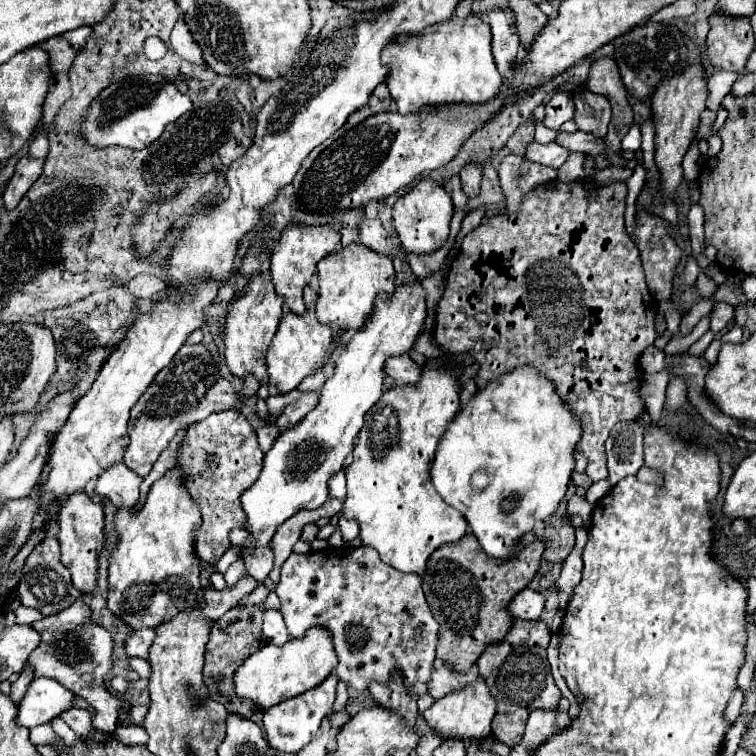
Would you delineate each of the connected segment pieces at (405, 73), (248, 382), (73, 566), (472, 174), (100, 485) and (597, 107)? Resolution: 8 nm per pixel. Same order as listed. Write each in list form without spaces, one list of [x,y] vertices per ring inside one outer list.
[[[480,15],[464,19],[450,17],[420,35],[400,35],[384,51],[382,63],[388,67],[386,85],[400,113],[412,113],[424,105],[440,103],[486,103],[494,99],[502,85],[490,47],[492,35]]]
[[[248,375],[248,377],[244,379],[244,383],[242,383],[242,391],[240,391],[240,393],[242,393],[244,399],[250,399],[250,397],[256,395],[258,387],[260,387],[260,383],[254,379],[254,375]]]
[[[76,493],[64,499],[58,513],[58,541],[62,551],[62,563],[72,573],[72,583],[78,591],[90,593],[98,579],[98,553],[104,547],[104,513],[102,505],[94,503],[86,493]]]
[[[470,163],[466,167],[462,167],[460,171],[460,179],[462,179],[462,189],[468,197],[476,197],[480,193],[480,181],[482,181],[482,169],[476,163]]]
[[[116,463],[108,467],[96,481],[96,493],[112,501],[116,507],[132,507],[140,497],[142,477],[126,467],[126,463]]]
[[[582,85],[574,93],[574,105],[576,105],[576,113],[574,113],[576,127],[584,133],[592,133],[594,137],[602,139],[606,135],[606,127],[612,115],[608,99],[592,93],[586,85]]]

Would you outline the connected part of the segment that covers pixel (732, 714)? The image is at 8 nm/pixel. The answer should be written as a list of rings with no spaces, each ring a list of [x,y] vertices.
[[[737,687],[735,690],[724,714],[725,721],[727,722],[736,722],[739,714],[740,707],[742,706],[744,697],[740,687]]]

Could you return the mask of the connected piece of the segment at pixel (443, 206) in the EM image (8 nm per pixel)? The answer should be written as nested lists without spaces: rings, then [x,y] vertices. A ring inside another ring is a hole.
[[[432,179],[418,181],[408,193],[398,197],[398,201],[392,205],[394,227],[396,227],[396,233],[400,237],[404,251],[426,255],[442,247],[448,239],[452,213],[454,213],[454,203],[450,199],[450,193],[442,185],[438,185]]]

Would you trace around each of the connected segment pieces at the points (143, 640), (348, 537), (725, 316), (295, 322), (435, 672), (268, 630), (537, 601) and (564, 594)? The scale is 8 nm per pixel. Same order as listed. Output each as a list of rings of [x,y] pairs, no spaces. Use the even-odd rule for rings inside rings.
[[[142,627],[142,629],[134,631],[124,643],[124,649],[126,649],[128,657],[146,659],[148,657],[148,647],[152,645],[152,639],[154,639],[154,631],[148,629],[148,627]]]
[[[340,517],[340,533],[342,533],[342,541],[344,541],[344,543],[352,543],[354,539],[358,539],[358,535],[360,535],[360,525],[358,525],[358,521]]]
[[[716,301],[714,303],[714,307],[712,307],[712,311],[710,311],[710,330],[717,334],[730,322],[730,320],[734,317],[734,307],[729,305],[728,303],[720,303],[720,301]]]
[[[306,285],[304,287],[304,303],[306,303],[306,313],[296,315],[292,311],[284,313],[278,325],[278,331],[272,337],[272,343],[266,351],[266,367],[268,367],[268,377],[270,383],[280,389],[280,393],[288,393],[296,389],[296,385],[306,377],[322,369],[322,365],[330,357],[330,345],[332,345],[332,331],[328,325],[322,325],[316,315],[314,315],[314,303],[316,303],[318,293]]]
[[[436,663],[432,669],[432,679],[428,683],[428,693],[434,699],[440,699],[444,695],[448,695],[450,691],[454,691],[456,687],[464,687],[476,680],[479,673],[477,664],[475,663],[468,673],[458,673],[454,671],[450,665],[446,663]]]
[[[266,609],[264,611],[262,631],[270,639],[270,643],[274,643],[274,645],[284,645],[290,639],[286,623],[284,623],[284,617],[276,609]]]
[[[526,587],[522,589],[508,605],[508,613],[512,617],[518,617],[518,619],[538,619],[542,609],[544,609],[544,597],[532,589],[532,587]]]
[[[582,521],[582,527],[576,529],[576,545],[568,553],[568,557],[562,561],[562,571],[556,579],[556,587],[560,591],[560,595],[558,595],[560,609],[566,609],[568,601],[572,597],[572,591],[582,577],[582,549],[584,549],[584,543],[588,541],[588,525],[590,525],[590,521]]]

